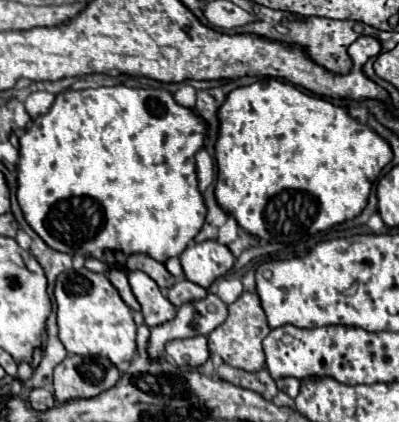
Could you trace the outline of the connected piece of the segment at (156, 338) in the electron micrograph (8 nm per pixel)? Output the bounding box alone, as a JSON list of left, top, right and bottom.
[146,294,228,360]

